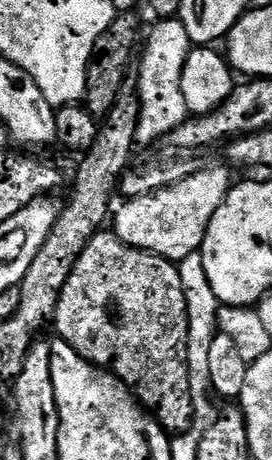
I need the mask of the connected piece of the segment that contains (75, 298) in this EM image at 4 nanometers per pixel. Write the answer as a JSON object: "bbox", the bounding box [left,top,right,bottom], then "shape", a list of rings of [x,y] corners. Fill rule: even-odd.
{"bbox":[54,230,196,434],"shape":[[[101,230],[96,233],[96,237],[82,250],[70,278],[66,278],[66,286],[58,298],[58,306],[54,317],[55,335],[59,339],[65,340],[70,347],[75,350],[83,360],[89,360],[91,364],[108,369],[113,376],[119,380],[136,395],[144,411],[149,416],[153,416],[169,434],[179,434],[189,432],[192,429],[192,422],[196,418],[196,407],[190,394],[190,374],[188,373],[188,307],[186,306],[186,294],[182,290],[182,278],[180,269],[173,261],[155,256],[153,252],[138,250],[126,242],[122,242],[115,234],[108,230]]]}

